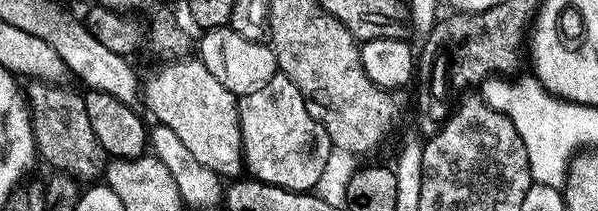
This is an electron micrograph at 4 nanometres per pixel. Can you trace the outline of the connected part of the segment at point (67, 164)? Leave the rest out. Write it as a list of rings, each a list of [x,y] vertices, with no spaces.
[[[31,80],[27,85],[24,96],[34,128],[37,156],[41,160],[43,157],[51,165],[50,169],[59,174],[66,174],[82,183],[97,182],[106,172],[108,158],[104,147],[100,147],[100,139],[96,139],[92,132],[85,96],[74,89],[65,89],[66,85],[62,83]]]

